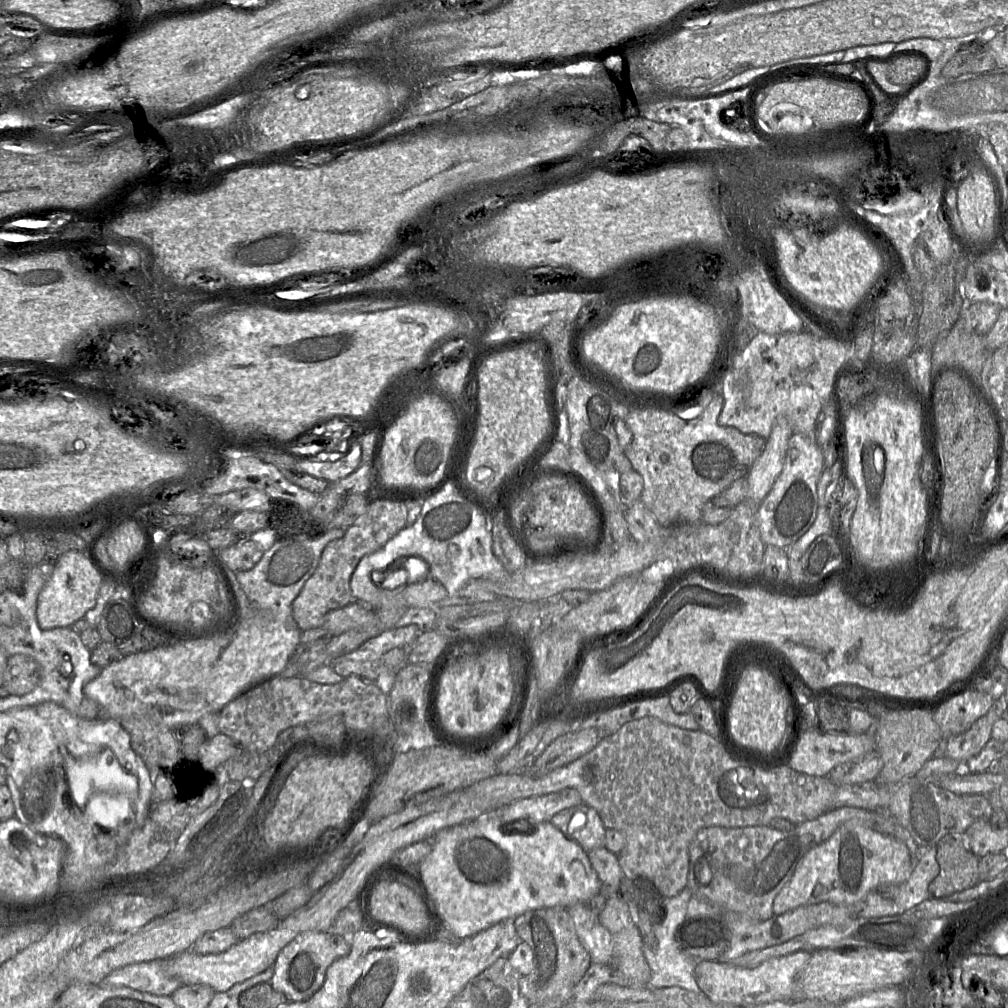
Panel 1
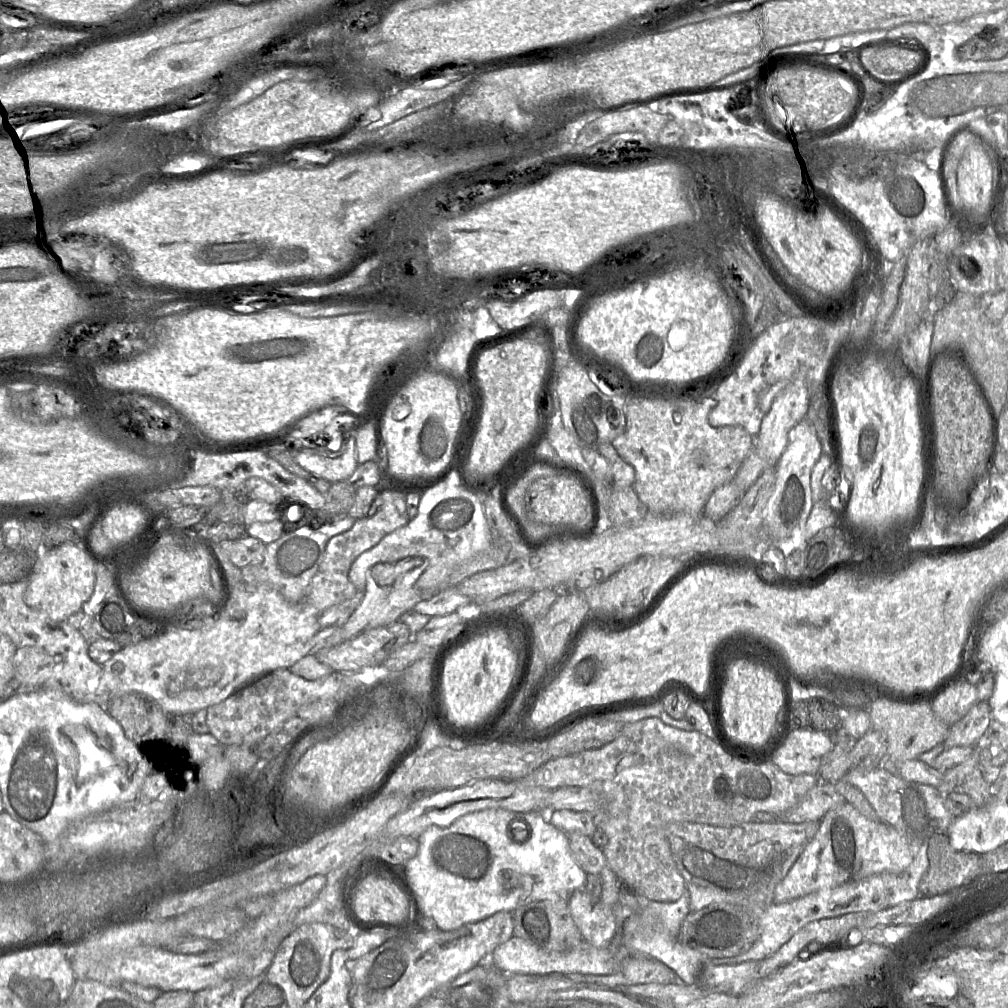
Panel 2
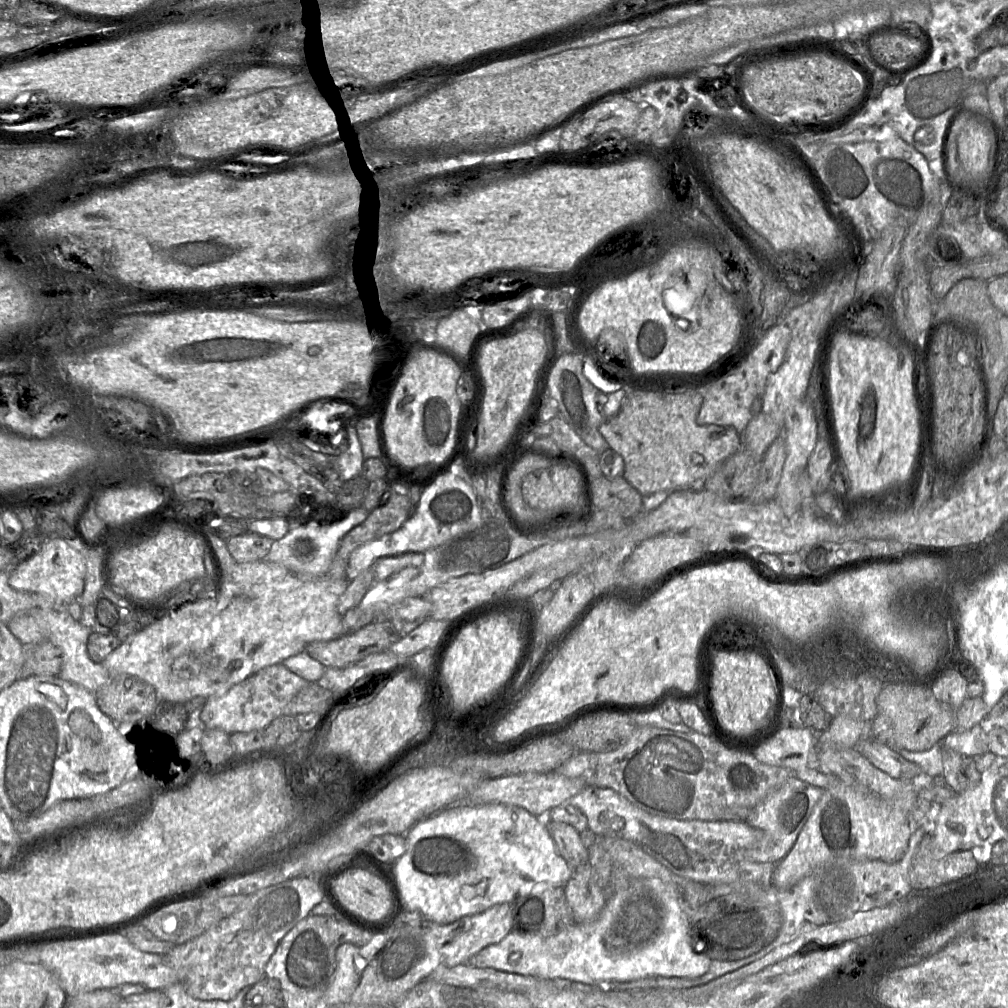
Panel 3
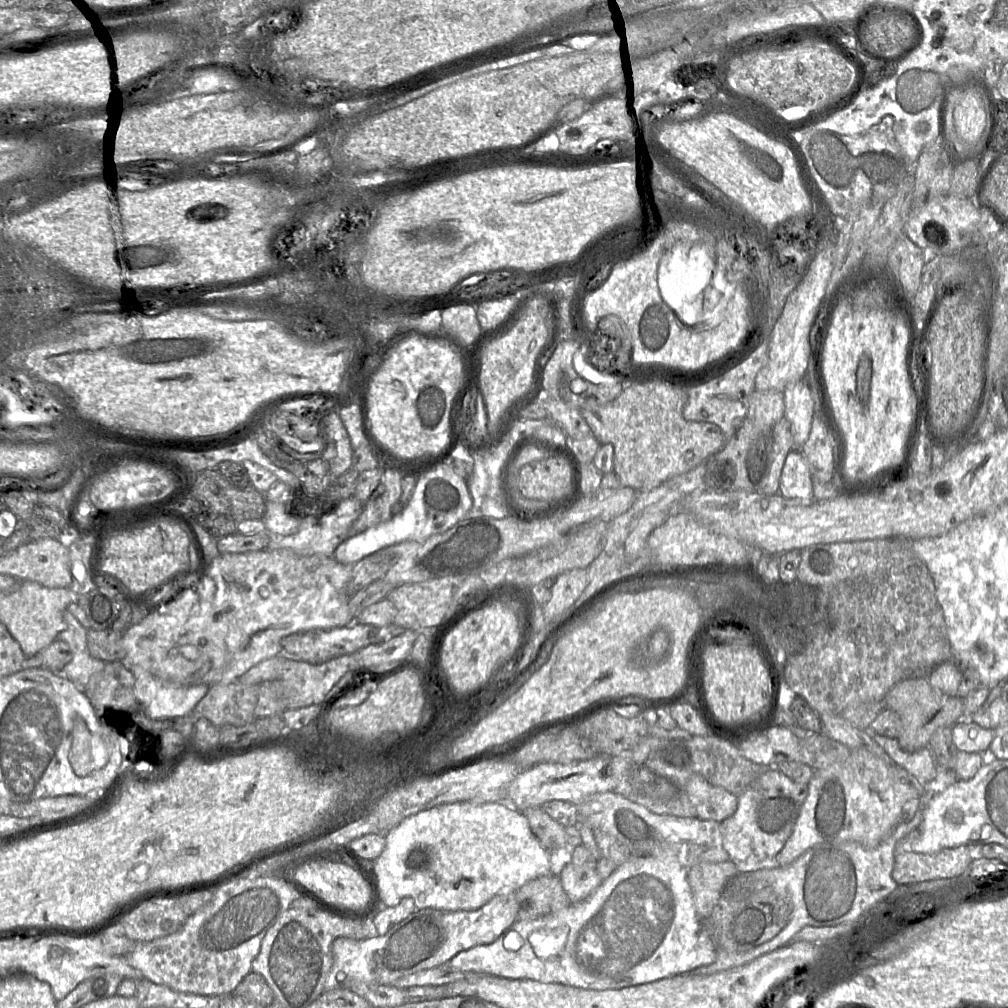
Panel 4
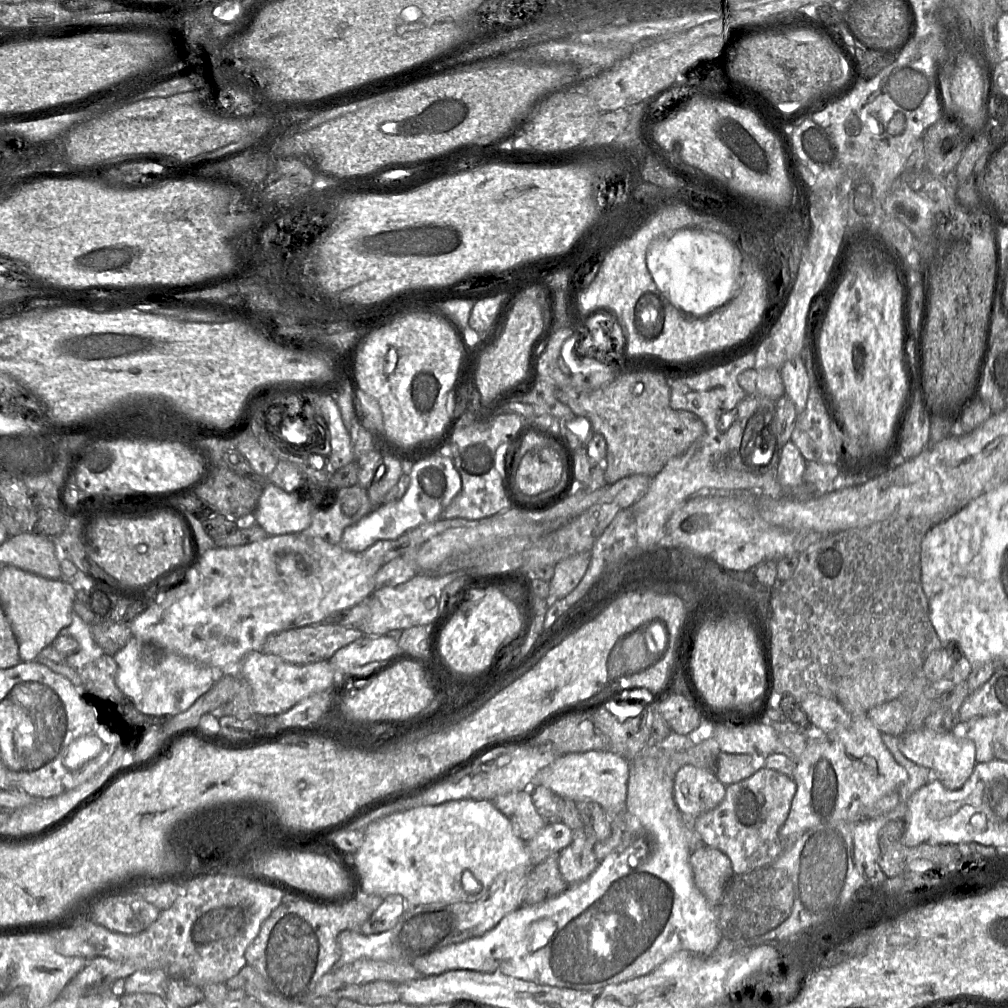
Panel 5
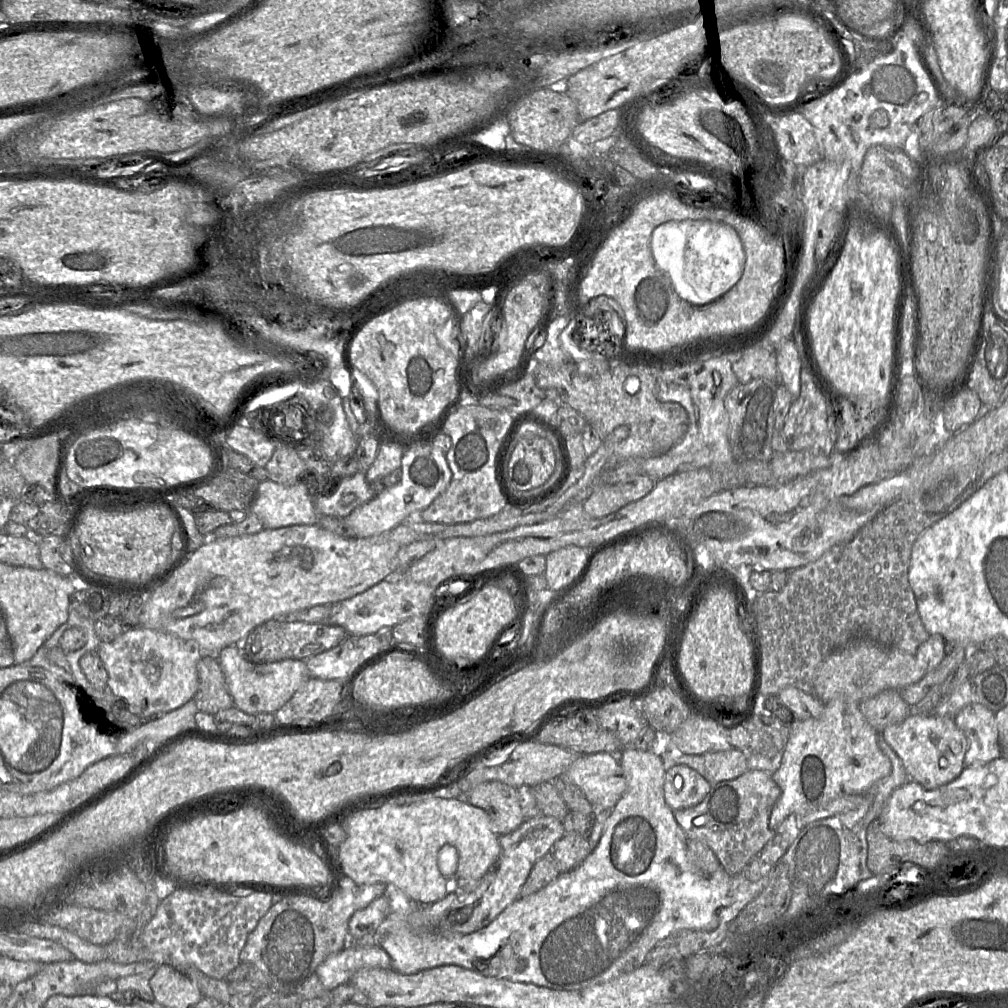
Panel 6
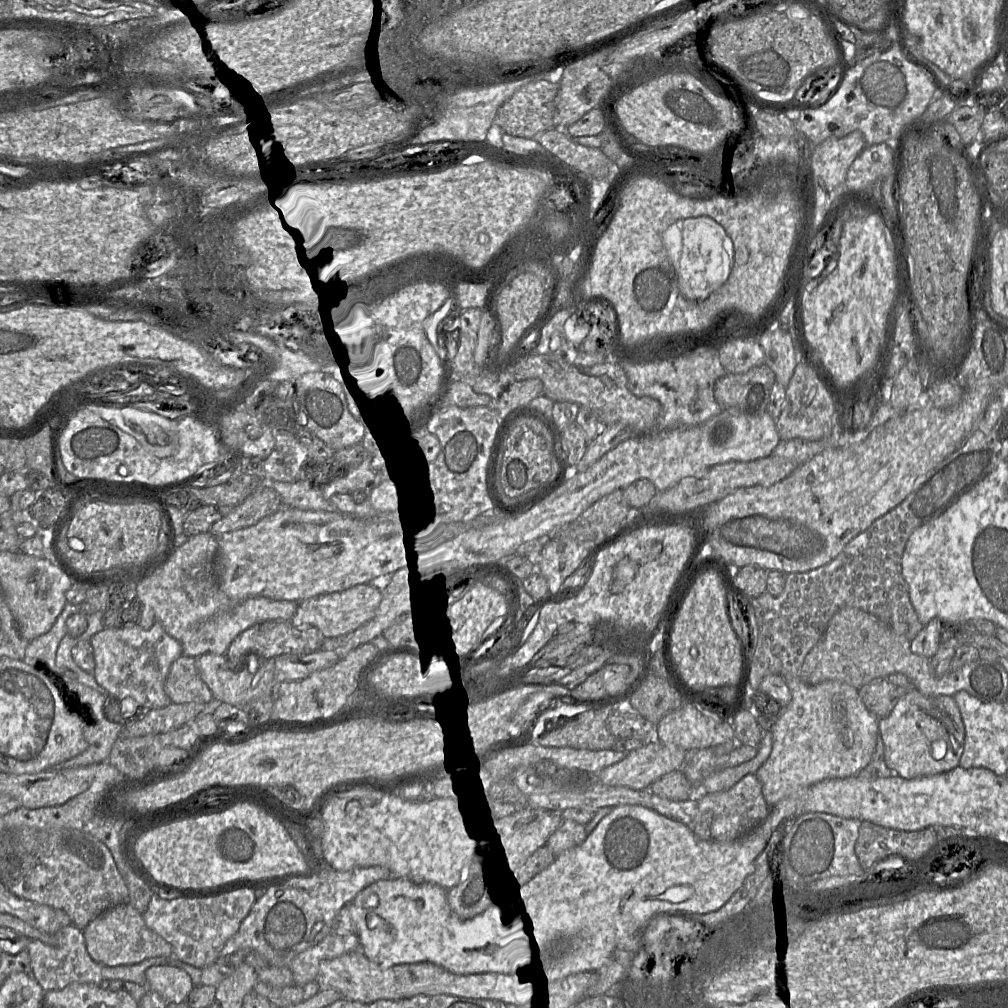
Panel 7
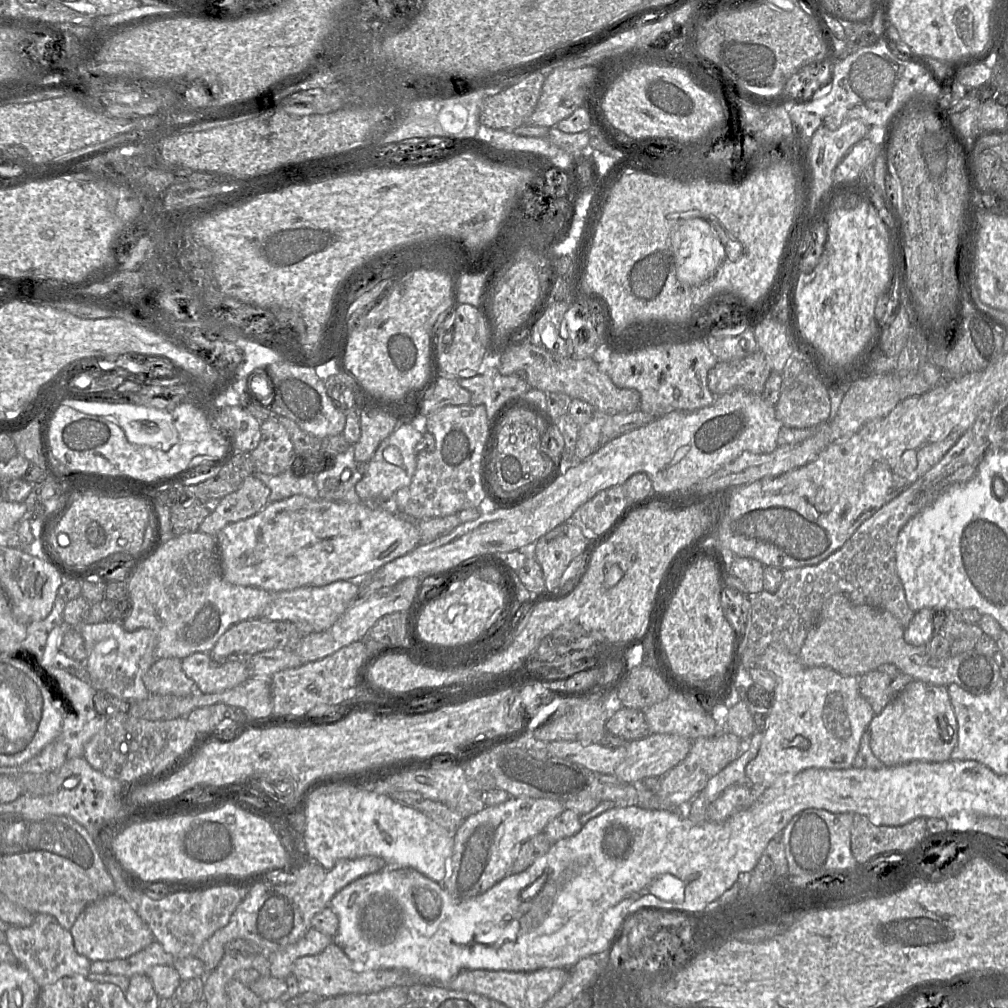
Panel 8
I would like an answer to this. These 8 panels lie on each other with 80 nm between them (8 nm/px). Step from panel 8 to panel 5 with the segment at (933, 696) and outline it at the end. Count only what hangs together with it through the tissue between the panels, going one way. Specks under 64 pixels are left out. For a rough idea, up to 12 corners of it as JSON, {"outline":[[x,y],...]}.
{"outline":[[907,730],[898,749],[960,788],[976,762],[972,741],[951,731]]}

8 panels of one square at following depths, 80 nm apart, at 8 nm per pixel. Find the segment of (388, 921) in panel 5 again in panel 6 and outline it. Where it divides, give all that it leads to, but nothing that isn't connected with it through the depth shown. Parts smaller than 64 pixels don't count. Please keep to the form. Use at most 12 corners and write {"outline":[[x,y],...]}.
{"outline":[[386,896],[357,910],[348,922],[351,941],[373,935],[390,913]]}

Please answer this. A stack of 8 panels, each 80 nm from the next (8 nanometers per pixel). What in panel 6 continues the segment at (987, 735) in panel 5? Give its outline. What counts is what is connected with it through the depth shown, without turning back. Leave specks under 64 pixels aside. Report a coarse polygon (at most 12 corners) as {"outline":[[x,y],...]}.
{"outline":[[971,704],[954,722],[965,767],[1001,757],[995,712]]}

